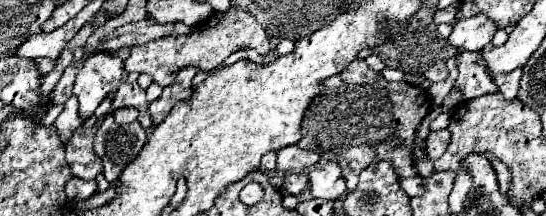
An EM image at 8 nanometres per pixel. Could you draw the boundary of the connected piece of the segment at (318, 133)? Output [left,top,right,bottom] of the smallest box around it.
[300,58,430,192]

